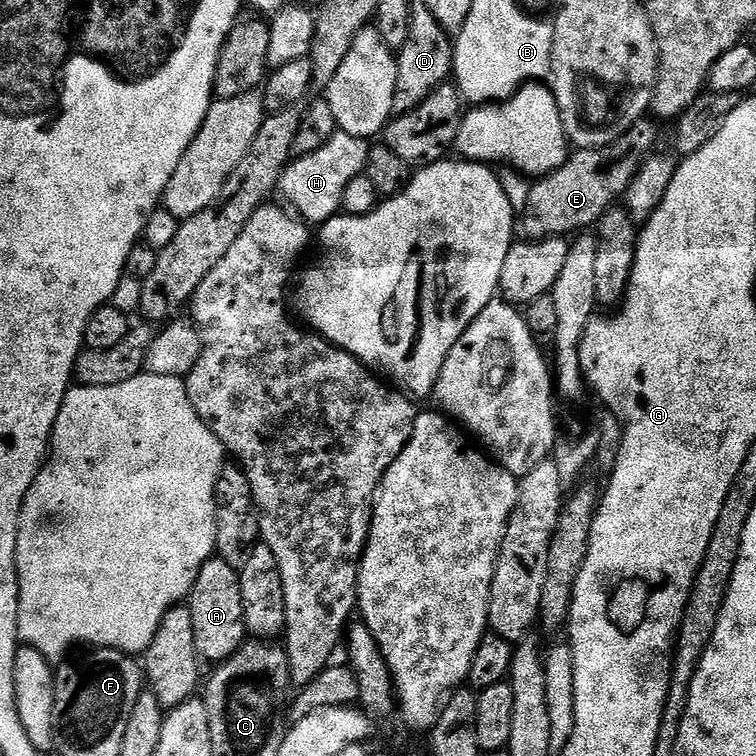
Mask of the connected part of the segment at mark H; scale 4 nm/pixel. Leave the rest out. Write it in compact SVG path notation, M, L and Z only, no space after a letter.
M337 130L321 149L305 156L297 156L289 163L278 185L279 195L284 195L300 219L309 225L326 223L341 211L346 186L350 186L354 178L365 175L369 147L369 141L365 137L351 136Z

